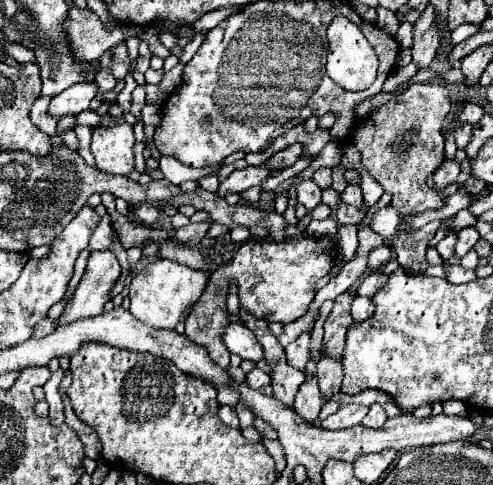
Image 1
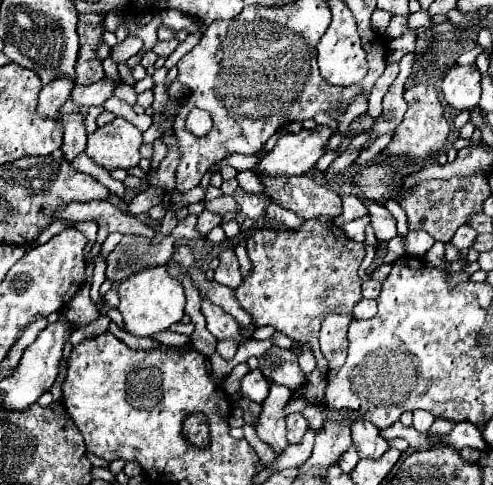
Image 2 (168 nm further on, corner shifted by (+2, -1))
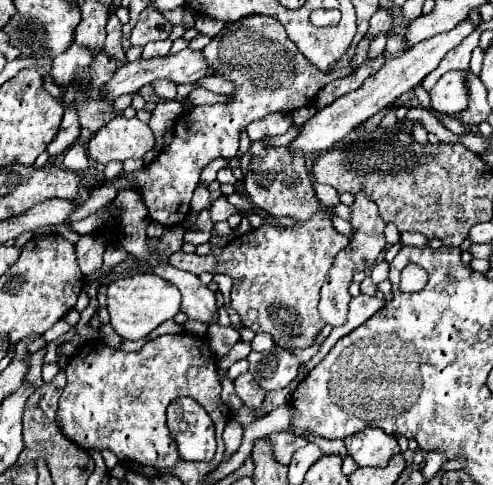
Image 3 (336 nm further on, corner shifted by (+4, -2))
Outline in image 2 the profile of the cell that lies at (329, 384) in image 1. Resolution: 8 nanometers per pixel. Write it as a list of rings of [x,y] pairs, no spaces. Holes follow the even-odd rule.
[[[331,311],[323,317],[319,343],[321,353],[329,361],[329,369],[339,369],[347,353],[347,327],[353,321],[351,311]]]

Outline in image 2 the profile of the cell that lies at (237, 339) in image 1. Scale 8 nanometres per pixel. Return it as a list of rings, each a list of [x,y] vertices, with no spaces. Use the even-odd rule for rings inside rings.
[[[201,299],[201,313],[205,315],[207,321],[207,329],[217,337],[217,339],[235,339],[237,343],[241,343],[241,331],[237,321],[225,313],[219,305],[213,305],[207,299]]]

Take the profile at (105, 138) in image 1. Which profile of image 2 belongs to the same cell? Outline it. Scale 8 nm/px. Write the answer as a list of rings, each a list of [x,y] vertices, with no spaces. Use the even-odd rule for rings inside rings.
[[[117,117],[113,119],[111,123],[99,127],[95,133],[87,135],[87,149],[85,153],[101,167],[121,167],[121,169],[129,169],[133,165],[139,163],[141,159],[141,153],[139,153],[139,147],[141,147],[141,131]]]

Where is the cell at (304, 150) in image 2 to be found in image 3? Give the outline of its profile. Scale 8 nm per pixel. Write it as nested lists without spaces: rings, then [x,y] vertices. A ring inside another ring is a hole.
[[[465,20],[465,22],[461,22],[459,26],[455,26],[449,32],[443,32],[443,34],[439,34],[435,38],[429,38],[427,42],[419,42],[419,46],[413,46],[411,50],[407,50],[399,58],[387,58],[387,62],[383,64],[383,68],[377,74],[373,74],[371,78],[367,78],[359,90],[349,92],[349,94],[337,98],[333,104],[325,106],[313,118],[309,118],[299,128],[299,136],[289,144],[289,150],[301,150],[303,154],[321,154],[321,152],[331,150],[355,126],[359,126],[361,122],[365,122],[369,116],[373,116],[381,108],[391,106],[399,96],[403,96],[405,92],[409,92],[413,86],[419,86],[421,80],[439,66],[439,62],[443,60],[443,56],[449,50],[453,50],[473,30],[475,30],[475,26],[469,20]]]

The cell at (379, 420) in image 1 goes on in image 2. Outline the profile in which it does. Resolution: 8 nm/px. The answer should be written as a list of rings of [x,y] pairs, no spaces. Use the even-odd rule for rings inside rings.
[[[359,419],[351,425],[351,437],[353,437],[353,445],[357,447],[359,457],[381,459],[381,455],[389,449],[389,443],[387,443],[387,439],[381,437],[379,429],[363,419]]]

